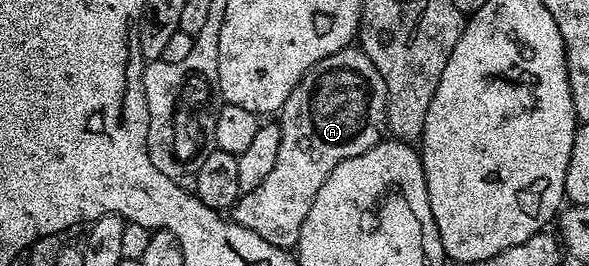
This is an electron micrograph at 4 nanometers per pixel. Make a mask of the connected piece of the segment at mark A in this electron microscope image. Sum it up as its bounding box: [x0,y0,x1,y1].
[231,45,387,249]

